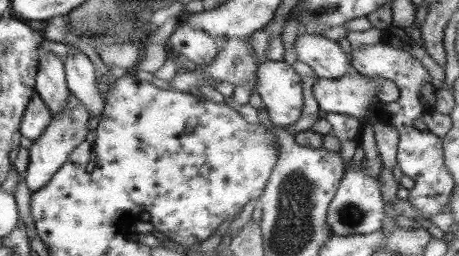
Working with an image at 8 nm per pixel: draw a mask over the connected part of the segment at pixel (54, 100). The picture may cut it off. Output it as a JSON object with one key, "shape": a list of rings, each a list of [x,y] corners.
{"shape":[[[44,52],[38,56],[34,91],[53,116],[57,116],[64,109],[70,92],[64,79],[62,59],[55,54]]]}

